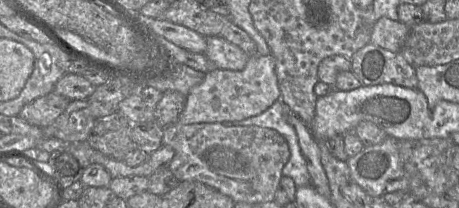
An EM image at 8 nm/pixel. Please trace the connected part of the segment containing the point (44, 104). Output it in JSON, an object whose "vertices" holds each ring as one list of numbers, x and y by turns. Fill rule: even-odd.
{"vertices":[[53,91,25,104,19,113,19,117,31,125,47,128,62,114,70,100]]}

